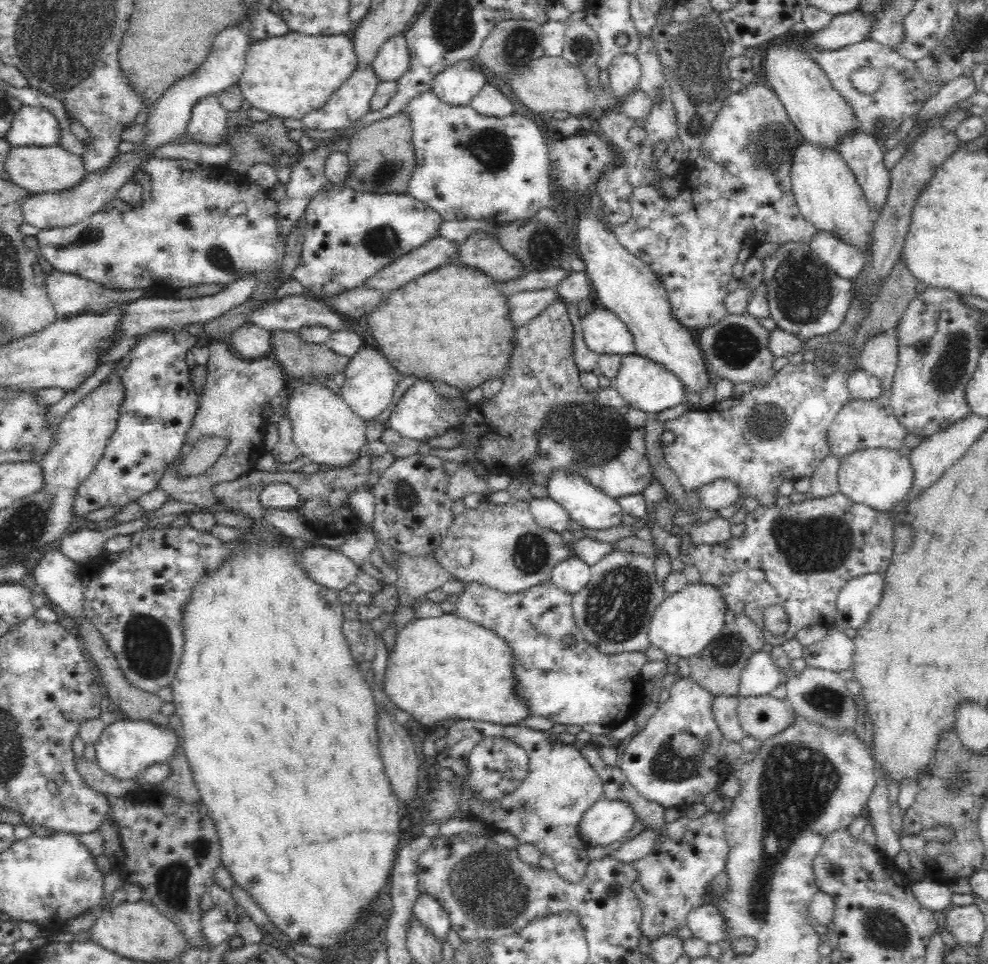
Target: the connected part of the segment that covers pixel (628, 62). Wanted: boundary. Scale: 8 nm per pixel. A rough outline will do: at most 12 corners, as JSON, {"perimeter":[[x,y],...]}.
{"perimeter":[[616,56],[609,65],[610,93],[620,100],[637,90],[637,57]]}

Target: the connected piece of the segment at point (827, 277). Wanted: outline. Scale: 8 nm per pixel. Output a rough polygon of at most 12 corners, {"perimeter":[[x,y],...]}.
{"perimeter":[[810,243],[762,257],[775,326],[803,341],[834,331],[852,299]]}

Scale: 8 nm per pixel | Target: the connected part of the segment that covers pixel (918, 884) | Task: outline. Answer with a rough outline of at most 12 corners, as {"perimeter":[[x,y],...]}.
{"perimeter":[[910,879],[922,906],[932,912],[948,910],[952,892],[946,883]]}

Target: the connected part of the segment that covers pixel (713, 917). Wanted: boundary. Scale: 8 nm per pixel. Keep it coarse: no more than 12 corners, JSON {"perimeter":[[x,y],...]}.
{"perimeter":[[705,903],[688,915],[694,937],[709,945],[726,938],[718,905]]}

